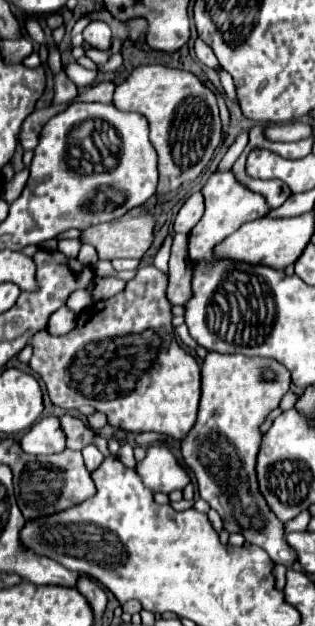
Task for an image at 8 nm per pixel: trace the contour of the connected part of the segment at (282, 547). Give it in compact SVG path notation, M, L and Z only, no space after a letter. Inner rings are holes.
M209 353L201 367L201 405L199 405L199 417L195 427L187 433L181 445L181 453L185 459L185 465L195 471L199 493L201 497L221 515L223 527L229 533L241 533L245 541L251 545L259 545L269 555L275 555L275 563L281 563L285 567L293 565L297 561L297 553L287 545L285 541L285 525L275 517L273 511L269 511L267 501L263 495L259 495L257 487L257 475L255 475L255 459L261 447L261 423L267 419L267 415L279 407L281 397L291 387L291 373L287 367L283 367L275 359L265 357L245 357L245 355L221 355L221 353ZM273 369L277 375L275 381L263 381L261 373Z

